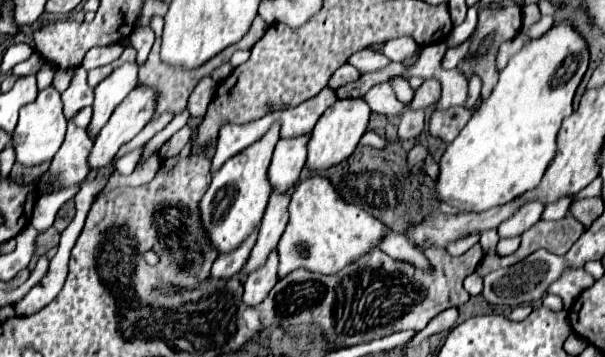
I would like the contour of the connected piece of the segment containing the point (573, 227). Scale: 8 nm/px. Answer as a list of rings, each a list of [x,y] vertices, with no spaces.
[[[570,214],[564,220],[556,220],[556,222],[540,220],[520,236],[522,242],[514,254],[504,256],[504,258],[486,256],[482,260],[482,266],[476,272],[480,276],[484,276],[492,270],[512,266],[512,264],[522,261],[540,248],[546,248],[546,250],[557,255],[564,255],[572,248],[572,244],[582,236],[582,232],[584,232],[584,226]]]

